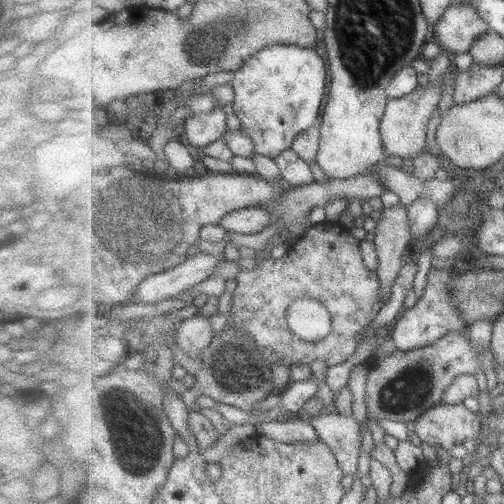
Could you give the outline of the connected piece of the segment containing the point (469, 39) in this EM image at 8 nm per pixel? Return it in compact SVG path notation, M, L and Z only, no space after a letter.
M454 4L433 26L432 39L452 54L469 52L477 39L489 33L489 25L476 6Z

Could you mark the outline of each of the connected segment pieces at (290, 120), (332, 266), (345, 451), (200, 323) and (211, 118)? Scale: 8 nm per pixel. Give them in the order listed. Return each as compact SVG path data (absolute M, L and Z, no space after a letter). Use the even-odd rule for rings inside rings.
M276 44L252 55L244 66L235 72L232 80L235 88L235 114L244 130L254 142L256 152L264 156L278 158L287 149L292 149L298 135L314 127L326 100L328 89L328 67L326 60L314 48L302 48L296 45Z
M325 221L320 224L314 224L310 226L310 229L306 231L304 237L298 241L298 243L291 244L289 248L289 252L285 257L281 259L273 259L273 258L265 258L260 264L257 265L255 269L248 271L248 269L244 268L237 275L238 286L234 292L234 304L232 304L232 310L229 313L229 324L228 327L236 327L236 329L240 329L240 331L246 333L258 347L260 347L260 351L266 355L266 359L268 359L268 363L272 364L272 366L276 366L275 362L281 362L285 364L289 368L292 368L294 364L304 363L304 364L312 364L314 360L322 359L328 363L328 366L336 366L336 364L342 364L342 362L346 362L350 356L354 356L356 354L356 350L358 350L358 346L360 346L360 342L362 342L362 337L366 328L372 324L372 320L378 316L378 312L380 312L380 308L382 308L383 303L383 285L380 282L380 278L377 275L376 271L373 271L368 265L366 261L364 261L364 256L362 256L362 242L352 234L352 228L342 224L339 221ZM300 298L314 298L314 300L322 301L333 314L333 331L322 341L318 342L306 342L306 340L302 340L296 333L292 332L291 327L288 322L288 310L290 306L292 306L292 302L296 302L296 300L300 300Z
M325 412L311 419L320 440L331 446L346 475L356 476L362 456L362 426L353 416Z
M198 313L179 325L178 344L190 357L198 360L198 364L204 360L204 351L213 343L216 333L214 323L214 316L208 317Z
M222 105L209 113L202 113L190 117L185 125L190 145L196 148L210 146L225 138L228 132L228 116Z

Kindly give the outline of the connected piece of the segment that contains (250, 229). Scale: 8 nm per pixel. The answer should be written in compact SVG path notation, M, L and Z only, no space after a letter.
M264 207L242 208L225 216L221 224L230 234L256 234L272 224L272 213Z

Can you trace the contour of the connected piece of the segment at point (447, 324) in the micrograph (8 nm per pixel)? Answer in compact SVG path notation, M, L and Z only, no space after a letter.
M461 264L452 268L438 270L438 268L434 267L432 269L424 296L420 297L419 301L391 326L391 335L397 350L414 351L418 348L427 347L443 339L448 333L463 332L468 327L468 321L464 319L459 304L454 300L454 291L452 291L451 285L464 272L470 272L475 269L462 266Z

